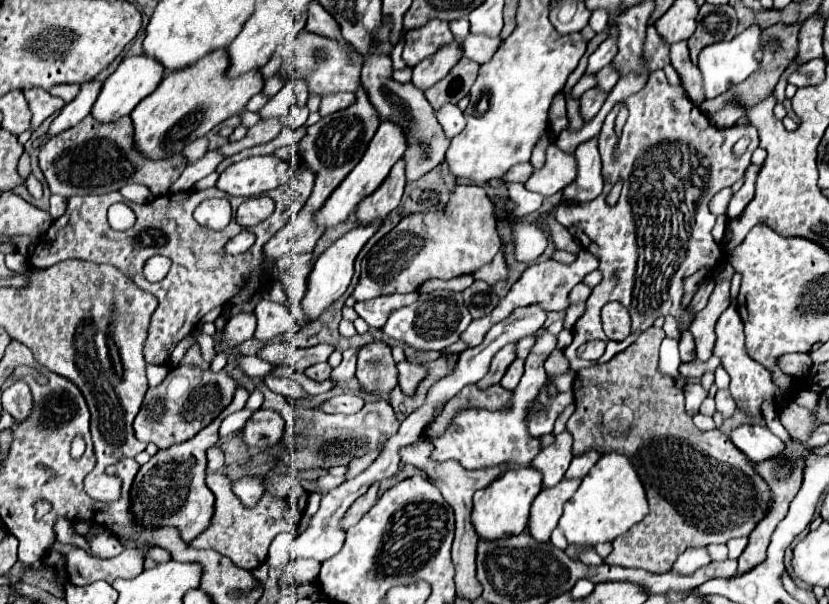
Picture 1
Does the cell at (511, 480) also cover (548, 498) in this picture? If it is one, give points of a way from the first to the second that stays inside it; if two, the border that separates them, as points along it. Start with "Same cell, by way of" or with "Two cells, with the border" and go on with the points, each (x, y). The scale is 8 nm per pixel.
Two cells, with the border (527, 528), (532, 503), (534, 502), (534, 499), (538, 496), (538, 493), (540, 493), (540, 491), (543, 489), (543, 487)

